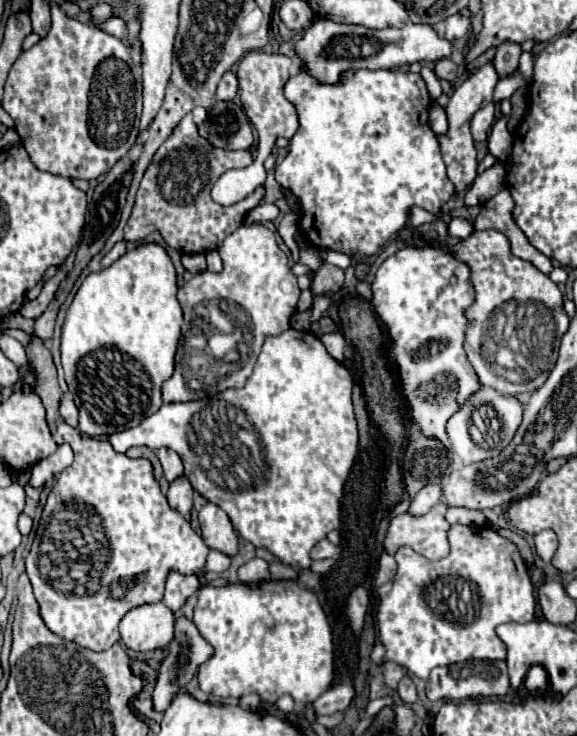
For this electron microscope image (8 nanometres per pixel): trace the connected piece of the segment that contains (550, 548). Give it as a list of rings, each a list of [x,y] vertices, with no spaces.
[[[545,529],[535,535],[535,551],[543,561],[551,561],[557,551],[557,535],[551,529]]]

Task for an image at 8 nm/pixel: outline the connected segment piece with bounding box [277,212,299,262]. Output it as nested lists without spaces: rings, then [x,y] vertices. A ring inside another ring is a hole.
[[[295,212],[286,214],[277,230],[286,246],[290,249],[295,262],[299,260],[299,247],[295,242],[294,236],[299,227],[299,216]]]

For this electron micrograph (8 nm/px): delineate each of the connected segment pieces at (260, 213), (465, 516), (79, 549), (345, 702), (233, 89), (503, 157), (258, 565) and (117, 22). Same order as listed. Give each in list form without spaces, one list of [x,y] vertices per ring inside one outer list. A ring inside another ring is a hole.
[[[261,203],[257,207],[253,207],[245,219],[247,225],[253,225],[253,223],[265,223],[265,221],[273,221],[275,217],[279,215],[279,209],[275,205],[269,205],[269,203]]]
[[[449,507],[447,521],[461,523],[461,525],[479,525],[479,527],[483,527],[487,523],[485,515],[479,509],[467,509],[467,507]]]
[[[59,419],[55,429],[57,439],[63,439],[71,445],[75,453],[75,461],[59,475],[55,489],[47,498],[43,507],[41,521],[37,525],[37,533],[27,555],[27,575],[33,585],[33,593],[39,601],[41,615],[45,625],[59,637],[75,641],[93,651],[105,651],[119,641],[119,621],[127,611],[137,605],[163,601],[165,581],[171,571],[179,573],[203,573],[203,565],[209,553],[209,547],[203,539],[191,529],[189,521],[175,509],[169,507],[165,495],[159,489],[159,483],[153,479],[153,467],[147,459],[129,459],[123,453],[111,449],[105,439],[93,439],[89,435],[81,435],[79,429],[67,425]],[[69,505],[85,505],[89,511],[101,517],[101,525],[105,531],[105,543],[91,543],[91,549],[77,539],[75,521],[65,519],[59,521],[55,517],[61,511],[67,511]],[[113,585],[121,585],[121,593],[113,593]]]
[[[339,683],[331,689],[327,689],[319,699],[313,703],[313,711],[317,717],[323,715],[333,715],[337,711],[345,711],[353,699],[353,685],[349,683]]]
[[[227,71],[217,87],[217,101],[233,101],[237,95],[237,87],[237,77],[231,71]]]
[[[501,117],[491,133],[489,133],[489,139],[487,139],[487,149],[489,149],[489,155],[497,157],[499,161],[507,161],[509,159],[509,153],[511,153],[511,135],[507,131],[507,119]]]
[[[251,559],[239,569],[239,581],[241,583],[261,583],[269,581],[269,563],[263,559]]]
[[[109,15],[107,19],[99,21],[99,23],[97,23],[97,29],[105,31],[105,33],[117,37],[117,39],[125,39],[125,33],[127,33],[127,31],[125,31],[127,25],[125,25],[125,21],[123,21],[119,15]]]

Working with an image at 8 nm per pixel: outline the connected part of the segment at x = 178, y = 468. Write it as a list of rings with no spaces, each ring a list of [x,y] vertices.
[[[159,447],[155,453],[163,465],[163,473],[165,473],[167,481],[173,481],[175,477],[183,475],[183,463],[175,451],[171,451],[169,447]]]

